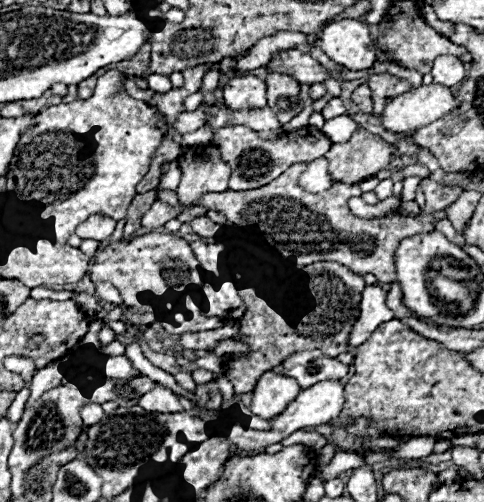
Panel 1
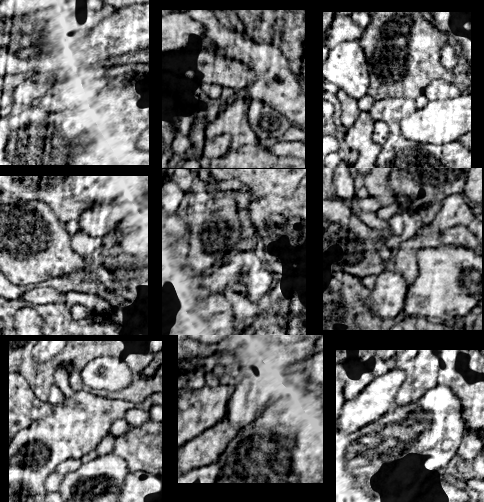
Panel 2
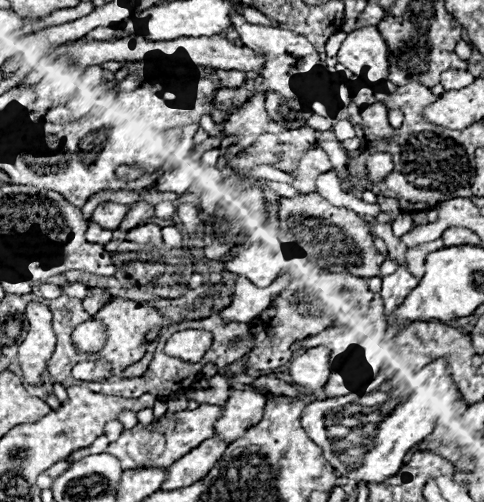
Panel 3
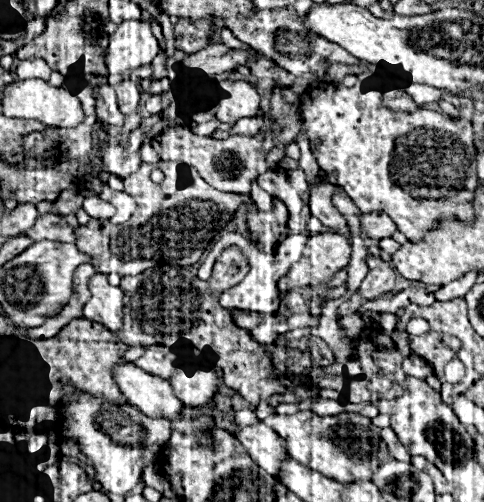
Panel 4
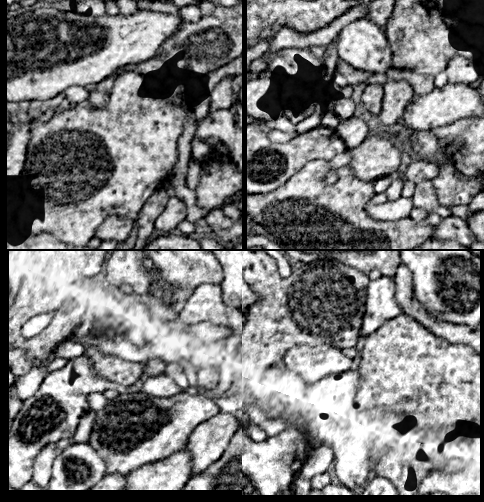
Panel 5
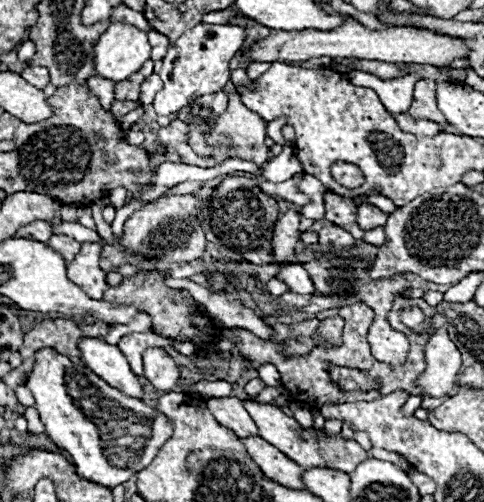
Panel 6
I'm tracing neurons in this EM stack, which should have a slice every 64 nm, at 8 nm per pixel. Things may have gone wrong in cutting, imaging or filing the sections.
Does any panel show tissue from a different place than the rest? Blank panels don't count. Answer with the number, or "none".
none

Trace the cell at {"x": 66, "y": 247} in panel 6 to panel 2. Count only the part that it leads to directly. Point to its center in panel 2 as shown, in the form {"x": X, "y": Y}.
{"x": 405, "y": 258}

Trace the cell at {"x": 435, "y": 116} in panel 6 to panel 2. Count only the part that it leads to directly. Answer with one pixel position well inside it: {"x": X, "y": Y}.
{"x": 25, "y": 94}

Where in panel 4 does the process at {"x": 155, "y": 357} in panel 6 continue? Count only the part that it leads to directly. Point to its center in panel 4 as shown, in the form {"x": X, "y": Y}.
{"x": 197, "y": 386}

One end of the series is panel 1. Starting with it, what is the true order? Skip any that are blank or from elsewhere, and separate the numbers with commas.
1, 5, 4, 2, 3, 6

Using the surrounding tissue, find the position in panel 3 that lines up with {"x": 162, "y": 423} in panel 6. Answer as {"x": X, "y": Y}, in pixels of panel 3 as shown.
{"x": 315, "y": 418}

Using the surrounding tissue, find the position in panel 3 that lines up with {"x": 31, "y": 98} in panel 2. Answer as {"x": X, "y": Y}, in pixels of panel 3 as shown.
{"x": 41, "y": 104}

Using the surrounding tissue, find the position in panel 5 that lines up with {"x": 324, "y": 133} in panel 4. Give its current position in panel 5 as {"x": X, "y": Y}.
{"x": 174, "y": 134}

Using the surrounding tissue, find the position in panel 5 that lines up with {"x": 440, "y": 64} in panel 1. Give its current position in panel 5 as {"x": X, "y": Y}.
{"x": 453, "y": 65}

